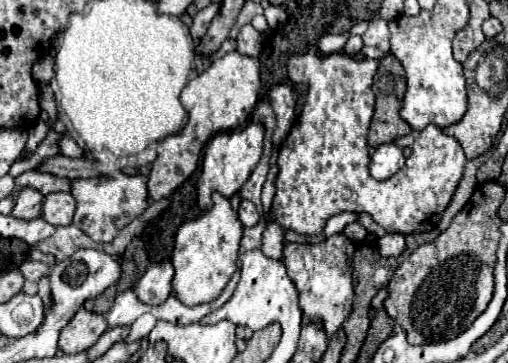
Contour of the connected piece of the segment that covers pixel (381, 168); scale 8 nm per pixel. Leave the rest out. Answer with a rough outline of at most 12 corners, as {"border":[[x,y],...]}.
{"border":[[394,142],[378,146],[370,174],[388,180],[402,166],[404,154]]}

